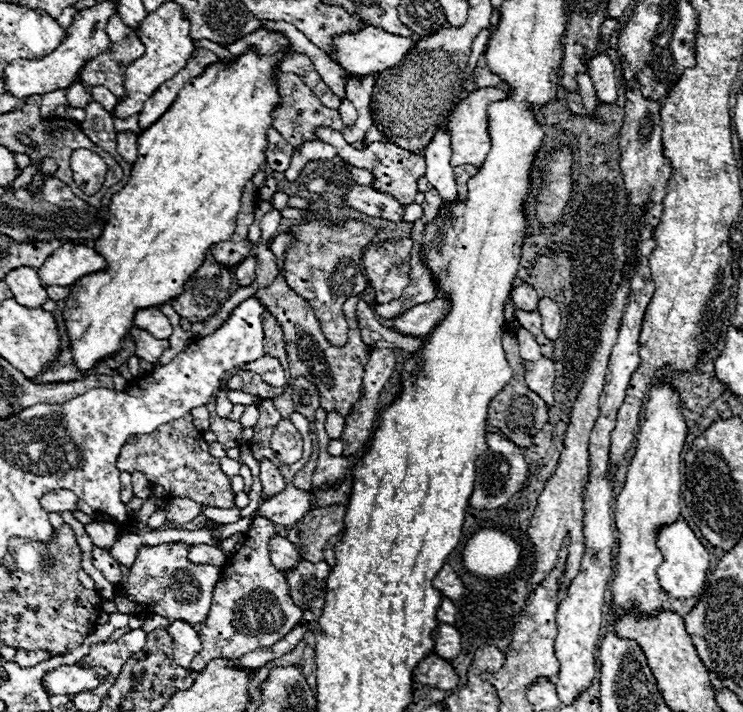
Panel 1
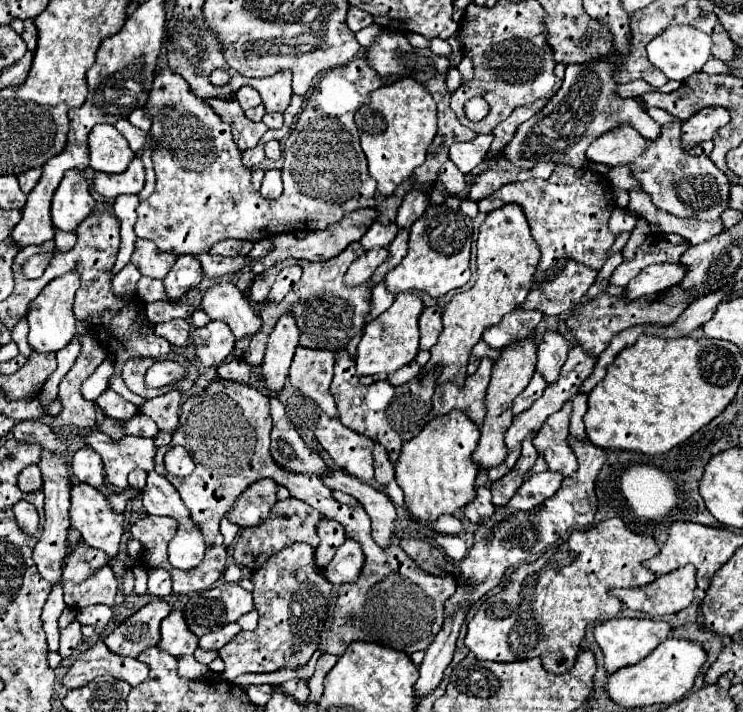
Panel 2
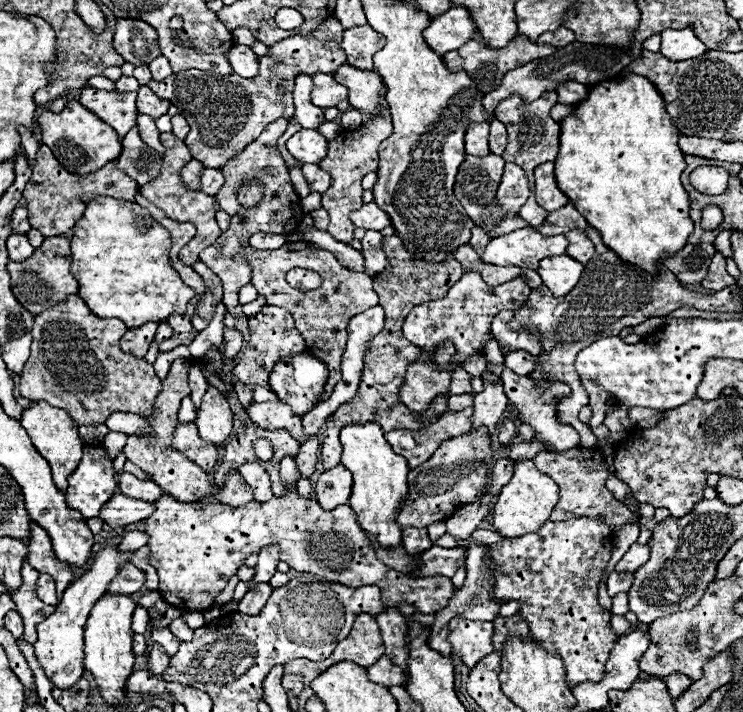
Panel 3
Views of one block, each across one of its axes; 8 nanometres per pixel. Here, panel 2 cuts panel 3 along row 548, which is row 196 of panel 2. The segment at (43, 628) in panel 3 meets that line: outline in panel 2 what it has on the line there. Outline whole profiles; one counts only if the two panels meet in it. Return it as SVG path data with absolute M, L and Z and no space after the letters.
M136 156L128 166L128 170L122 174L94 172L92 178L92 188L106 200L114 200L122 194L138 194L142 186L144 186L144 166L140 156Z

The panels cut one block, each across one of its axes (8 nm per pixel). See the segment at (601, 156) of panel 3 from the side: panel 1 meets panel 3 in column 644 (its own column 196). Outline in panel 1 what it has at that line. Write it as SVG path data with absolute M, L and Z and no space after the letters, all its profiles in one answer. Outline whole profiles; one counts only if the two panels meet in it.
M248 52L248 56L238 56L236 62L220 62L208 68L204 76L190 80L190 84L180 90L172 108L138 136L138 158L132 164L130 178L126 186L112 196L108 222L102 236L94 242L94 250L108 262L108 268L80 278L68 286L70 294L56 302L78 370L92 370L100 360L118 354L130 336L136 310L168 304L180 296L188 278L204 262L208 248L232 236L242 190L264 164L266 130L272 126L270 112L280 102L272 78L282 58L284 56L256 56L256 52Z

